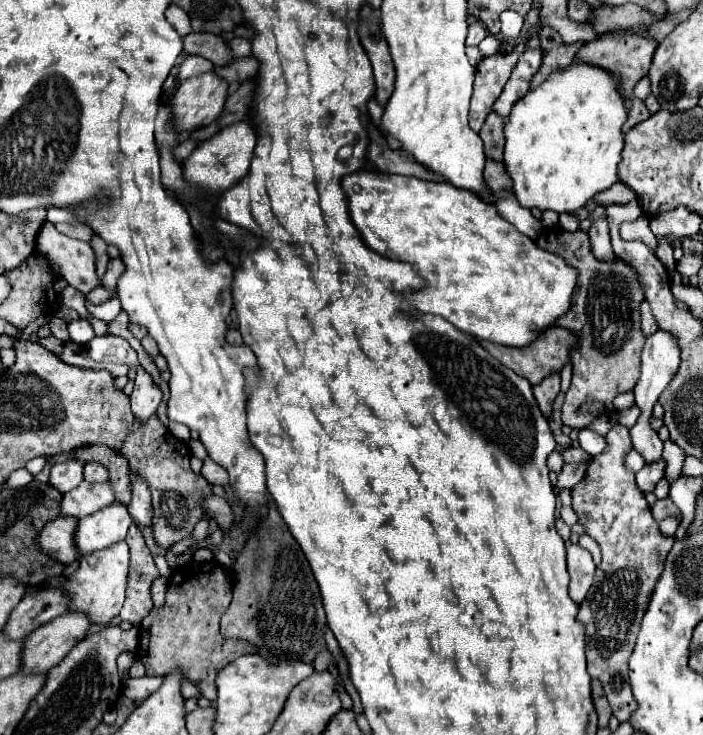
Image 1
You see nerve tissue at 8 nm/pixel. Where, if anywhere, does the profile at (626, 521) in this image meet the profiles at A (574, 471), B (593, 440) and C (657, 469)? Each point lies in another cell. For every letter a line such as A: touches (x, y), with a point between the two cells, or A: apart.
A: touches (581, 478)
B: touches (602, 449)
C: touches (637, 484)

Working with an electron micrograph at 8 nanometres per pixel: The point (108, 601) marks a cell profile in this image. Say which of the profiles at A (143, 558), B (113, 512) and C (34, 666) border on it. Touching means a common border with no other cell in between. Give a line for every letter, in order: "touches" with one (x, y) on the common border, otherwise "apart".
A: touches (127, 576)
B: touches (102, 548)
C: touches (85, 614)

